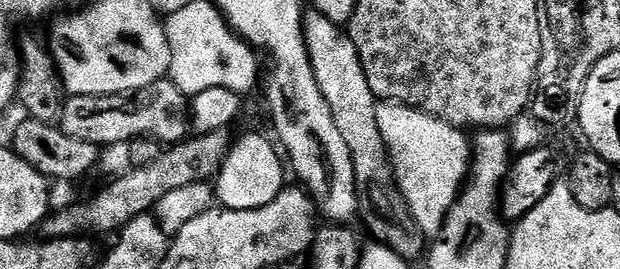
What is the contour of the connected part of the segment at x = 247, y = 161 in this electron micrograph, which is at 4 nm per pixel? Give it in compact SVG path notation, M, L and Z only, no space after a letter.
M245 135L242 139L240 136L234 142L233 146L229 148L229 153L221 166L221 172L215 180L215 199L220 206L227 209L259 209L263 205L271 205L271 201L275 201L275 197L279 197L279 193L284 191L287 186L287 180L285 180L287 167L279 154L278 148L274 147L261 135Z

